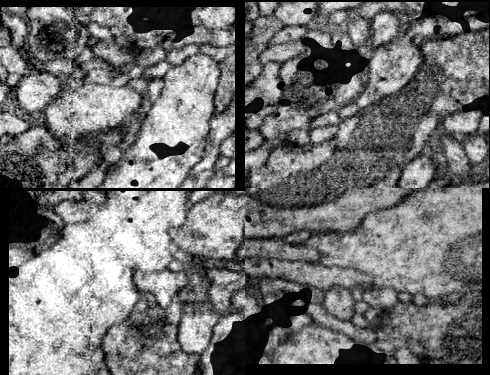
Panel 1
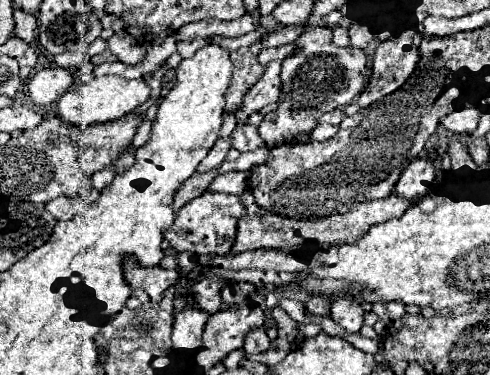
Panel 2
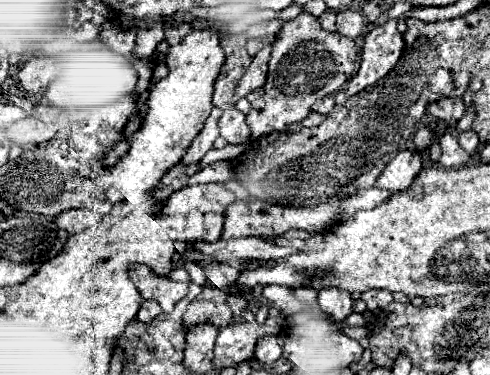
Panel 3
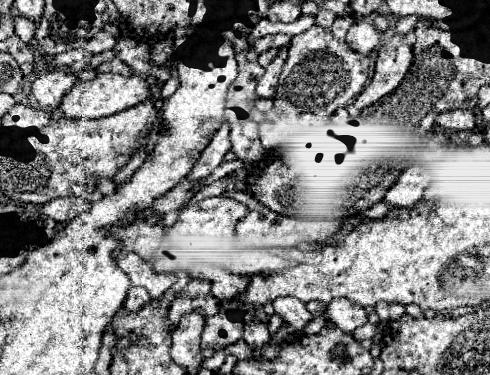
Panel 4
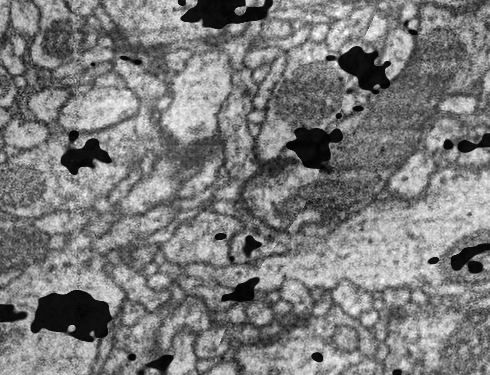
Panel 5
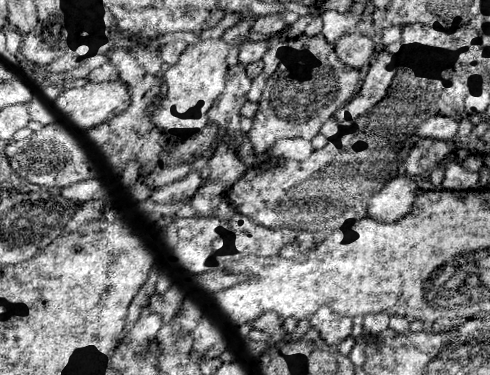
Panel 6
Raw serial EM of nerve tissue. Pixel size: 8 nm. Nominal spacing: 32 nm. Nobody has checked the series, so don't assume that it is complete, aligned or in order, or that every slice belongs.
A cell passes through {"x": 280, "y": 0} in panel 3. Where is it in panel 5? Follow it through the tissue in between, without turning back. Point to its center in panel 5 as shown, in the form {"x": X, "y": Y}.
{"x": 271, "y": 29}

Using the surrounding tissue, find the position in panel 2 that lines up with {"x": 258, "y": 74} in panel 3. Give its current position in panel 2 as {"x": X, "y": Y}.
{"x": 270, "y": 86}

